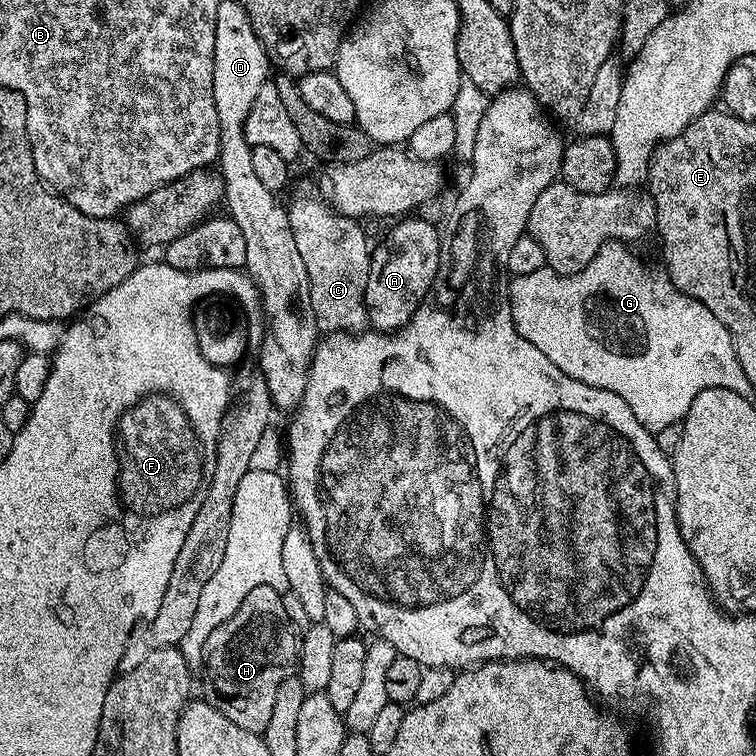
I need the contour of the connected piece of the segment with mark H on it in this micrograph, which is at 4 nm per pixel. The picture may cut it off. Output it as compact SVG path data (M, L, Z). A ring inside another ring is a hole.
M254 586L246 598L242 598L242 606L210 634L204 643L204 663L202 673L204 672L204 692L203 699L207 700L210 706L214 706L234 726L242 726L242 730L259 732L261 734L266 730L270 722L270 714L274 710L274 698L278 698L278 686L287 676L293 675L300 658L300 637L301 633L290 622L290 617L286 614L286 606L282 606L281 589L274 586Z

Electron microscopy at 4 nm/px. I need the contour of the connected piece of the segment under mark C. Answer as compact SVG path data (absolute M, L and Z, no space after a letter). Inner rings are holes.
M304 184L299 188L291 202L288 202L287 209L288 217L290 218L290 228L294 230L294 242L298 242L298 254L302 254L302 263L306 265L306 274L310 274L310 303L314 306L314 318L316 319L316 324L320 327L321 333L359 333L361 329L368 324L368 311L364 305L364 299L366 298L366 278L370 278L370 262L372 261L368 236L362 229L360 229L359 224L361 223L355 217L342 215L338 212L334 207L332 207L331 203L328 203L322 196L320 198L316 194L315 188L310 184Z

